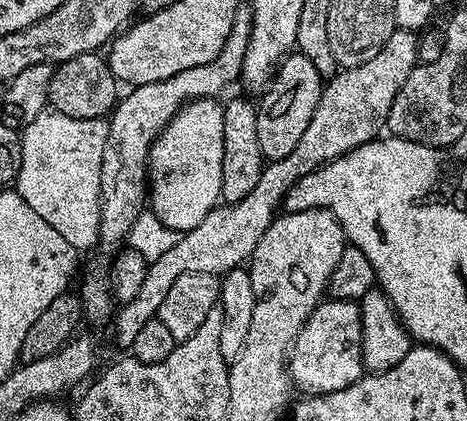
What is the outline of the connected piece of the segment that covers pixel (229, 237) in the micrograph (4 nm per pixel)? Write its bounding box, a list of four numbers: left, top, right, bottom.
[113,28,419,348]

